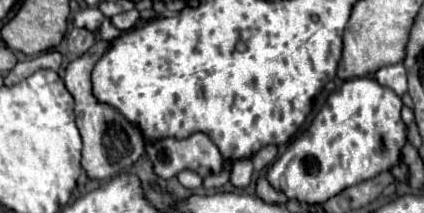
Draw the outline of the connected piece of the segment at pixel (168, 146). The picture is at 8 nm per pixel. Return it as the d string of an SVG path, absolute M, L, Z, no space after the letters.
M203 133L191 135L191 139L161 139L145 147L147 157L155 165L155 173L163 179L171 179L183 169L191 169L201 177L221 173L225 159L221 151Z

